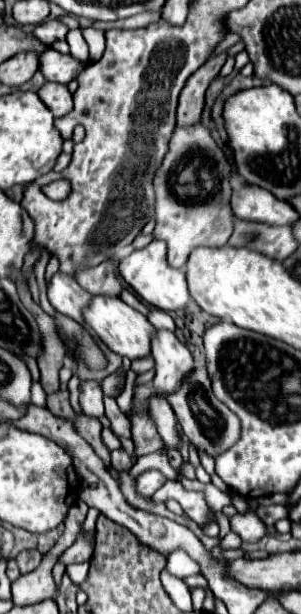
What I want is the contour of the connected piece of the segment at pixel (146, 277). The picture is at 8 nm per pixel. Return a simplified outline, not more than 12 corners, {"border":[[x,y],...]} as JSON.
{"border":[[151,241],[119,261],[119,273],[149,305],[183,309],[185,269],[171,269],[167,243]]}

